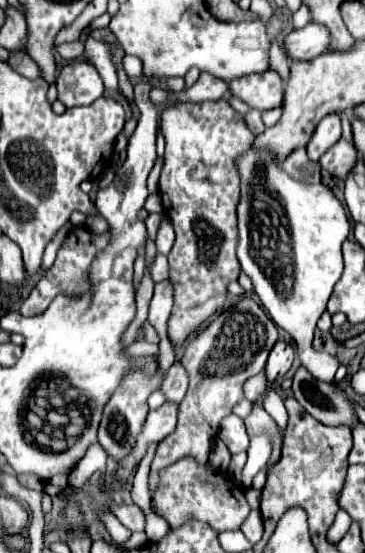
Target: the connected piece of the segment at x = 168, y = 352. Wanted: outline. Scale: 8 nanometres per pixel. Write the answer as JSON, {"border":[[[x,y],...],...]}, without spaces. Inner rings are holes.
{"border":[[[169,337],[161,339],[161,345],[159,345],[161,353],[159,353],[159,363],[161,363],[161,369],[163,369],[163,375],[167,375],[167,369],[175,363],[175,353],[173,353],[173,347],[171,347],[171,341]]]}

